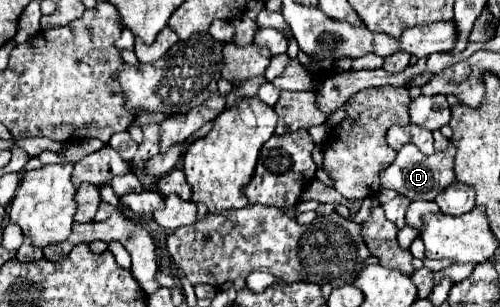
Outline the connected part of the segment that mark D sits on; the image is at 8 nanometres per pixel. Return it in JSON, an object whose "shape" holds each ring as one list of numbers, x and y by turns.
{"shape":[[452,143,448,145,448,151,444,151,444,153,436,151,430,157,426,157,424,153,414,149,414,145,404,145,398,151,394,163,388,169,382,171,382,177,380,177,382,187,394,189,394,191,398,191,400,195,404,195,408,199,434,201,434,197,456,179,456,175,454,175,454,157,456,157,456,149,454,149]]}

